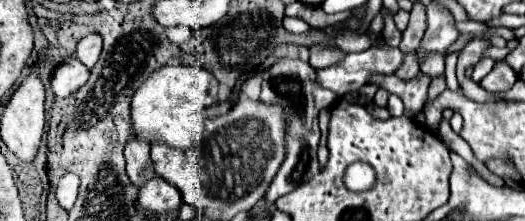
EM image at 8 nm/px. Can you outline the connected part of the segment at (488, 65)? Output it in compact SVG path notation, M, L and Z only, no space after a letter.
M481 58L477 64L475 64L475 68L473 68L473 80L475 82L481 82L489 72L491 72L491 68L495 66L495 62L491 60L491 58Z

